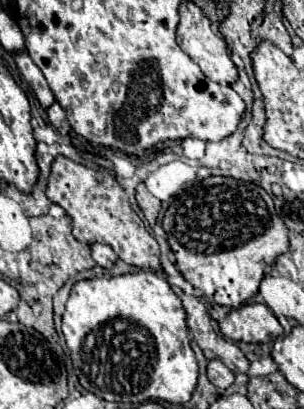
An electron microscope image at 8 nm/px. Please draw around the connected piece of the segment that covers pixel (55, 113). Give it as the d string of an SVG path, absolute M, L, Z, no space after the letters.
M57 102L47 110L47 114L49 114L49 122L55 126L55 130L57 130L61 136L65 136L65 134L71 132L71 126L69 126L69 122L67 122L67 118L65 118L65 110L63 110Z

